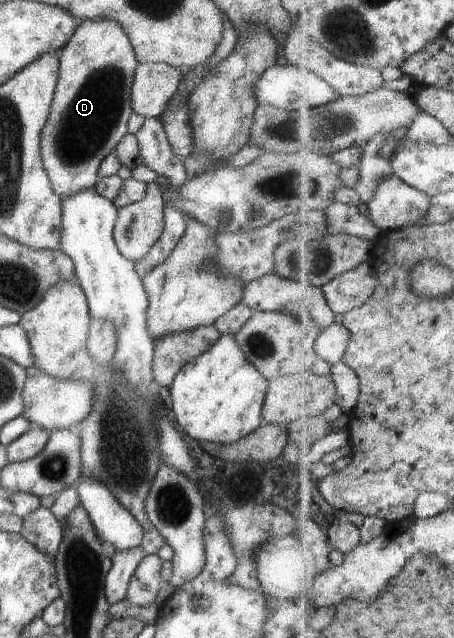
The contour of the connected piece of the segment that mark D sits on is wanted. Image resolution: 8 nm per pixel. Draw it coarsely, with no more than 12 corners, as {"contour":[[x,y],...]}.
{"contour":[[79,20],[59,51],[39,148],[63,200],[127,133],[138,62]]}

